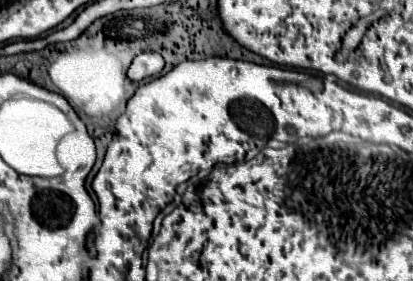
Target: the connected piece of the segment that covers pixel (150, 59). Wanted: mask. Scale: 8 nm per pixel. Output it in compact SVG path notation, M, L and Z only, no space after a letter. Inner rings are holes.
M140 53L130 69L128 69L128 77L132 81L144 81L144 79L150 79L154 75L160 75L164 69L164 57L158 55L158 53Z

